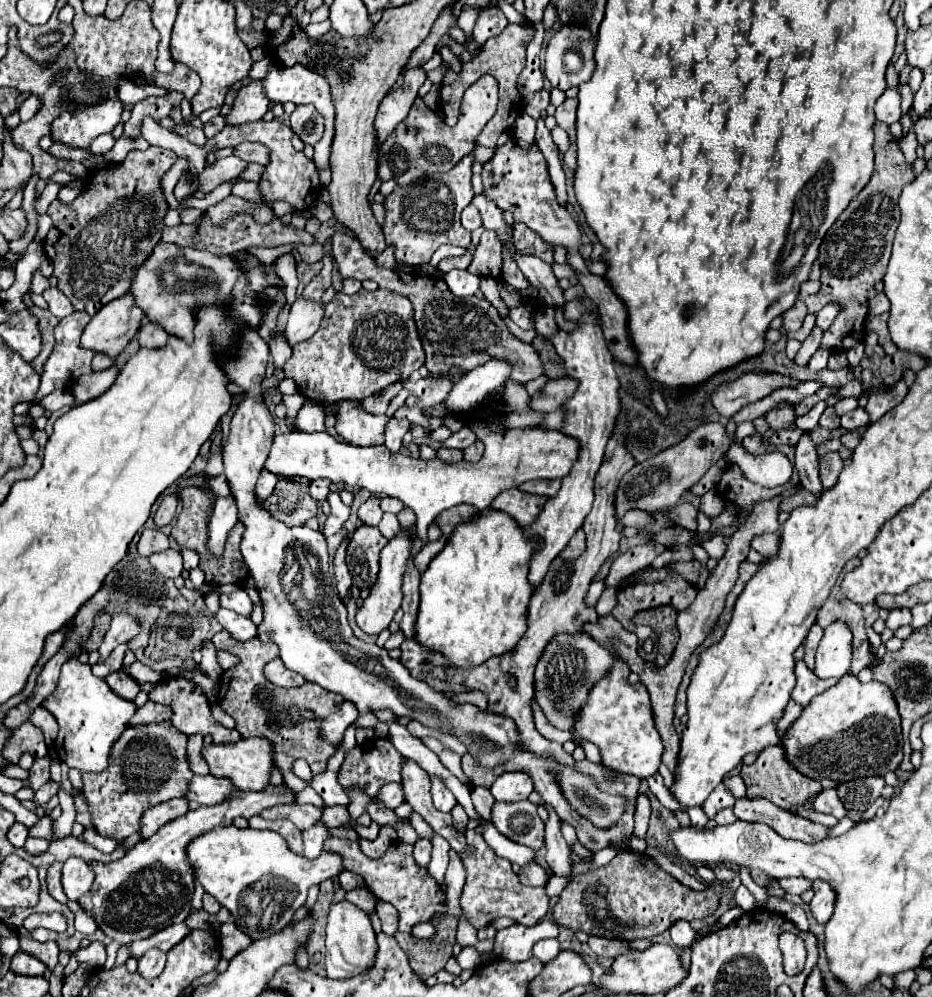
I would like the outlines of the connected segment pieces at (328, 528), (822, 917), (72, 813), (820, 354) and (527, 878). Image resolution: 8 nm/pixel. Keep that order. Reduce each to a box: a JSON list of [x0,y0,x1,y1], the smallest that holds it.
[[324,492,350,536],[810,880,834,922],[53,787,76,839],[808,350,830,372],[518,862,548,886]]

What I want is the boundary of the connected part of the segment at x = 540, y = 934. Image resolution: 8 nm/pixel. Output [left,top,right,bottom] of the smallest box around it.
[494,920,558,962]

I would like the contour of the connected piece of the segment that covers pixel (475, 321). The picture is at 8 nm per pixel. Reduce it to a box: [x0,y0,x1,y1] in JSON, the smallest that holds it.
[334,232,544,382]

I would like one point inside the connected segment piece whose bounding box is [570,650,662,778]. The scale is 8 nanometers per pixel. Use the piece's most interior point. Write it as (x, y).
(617, 717)

